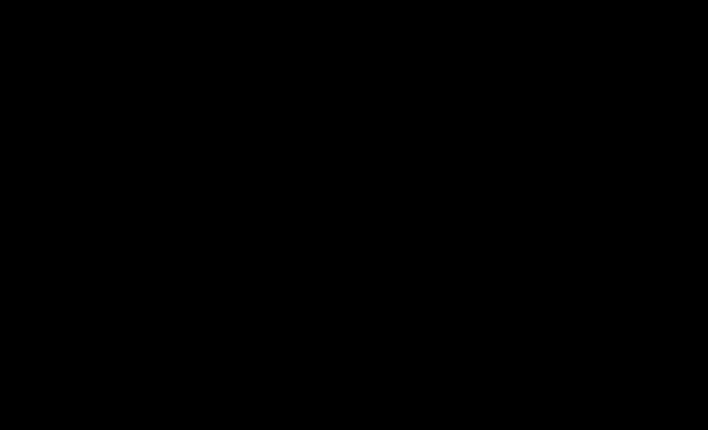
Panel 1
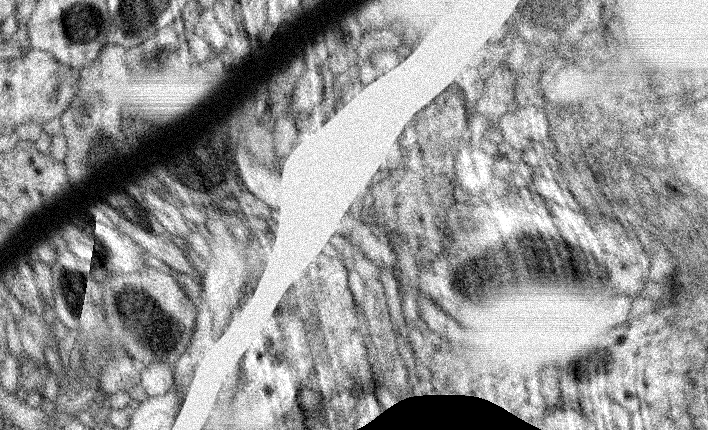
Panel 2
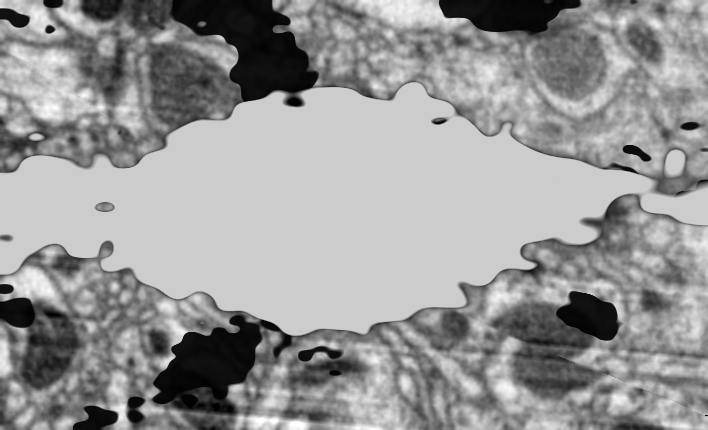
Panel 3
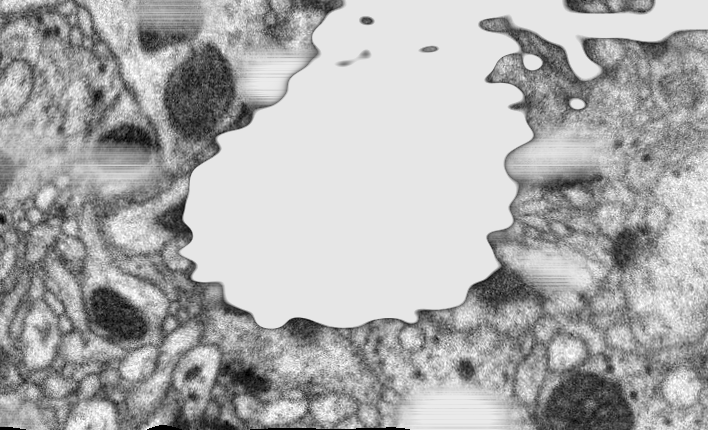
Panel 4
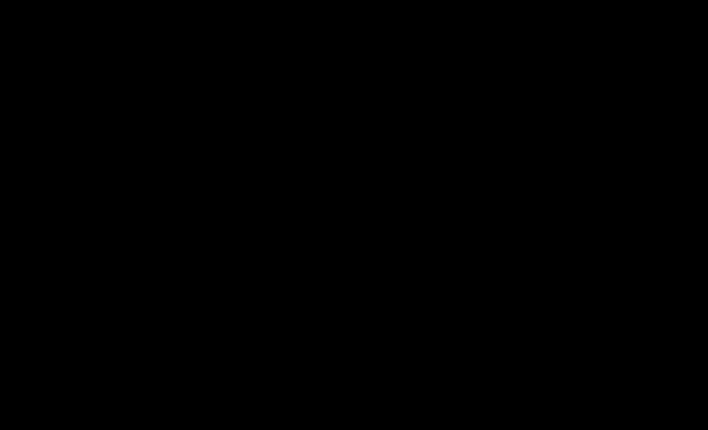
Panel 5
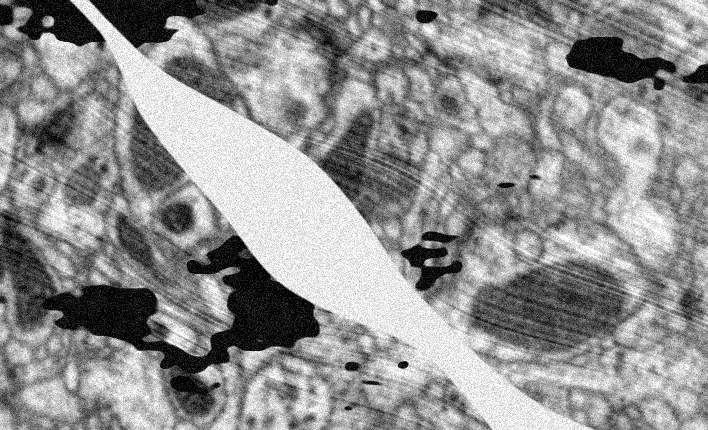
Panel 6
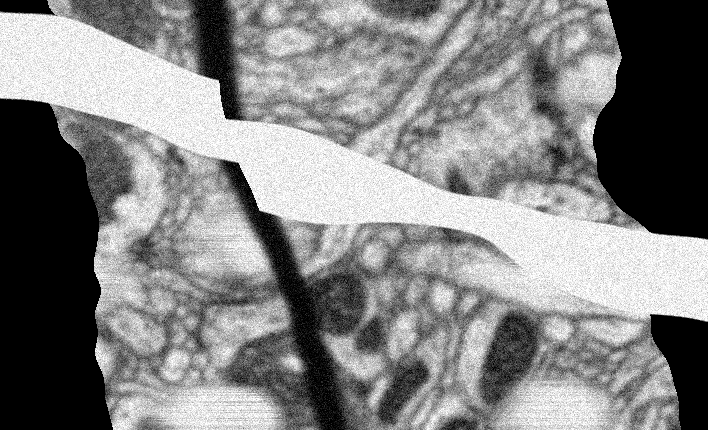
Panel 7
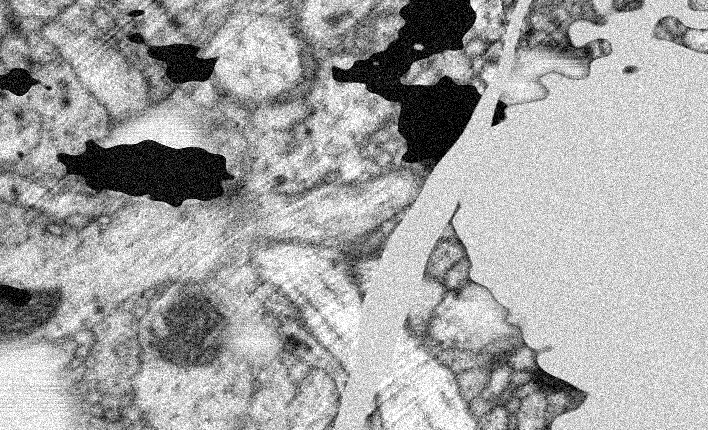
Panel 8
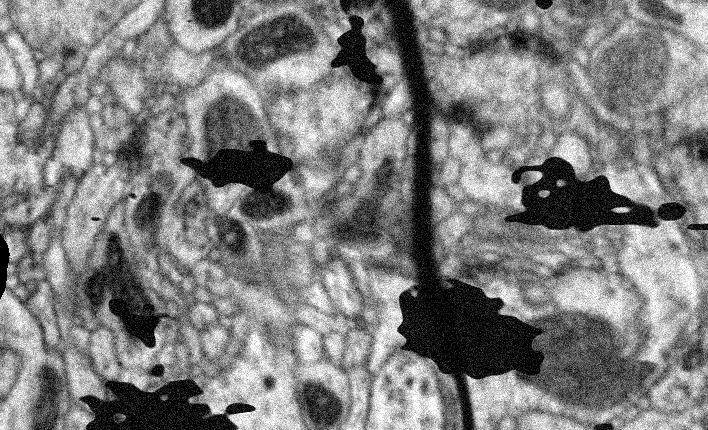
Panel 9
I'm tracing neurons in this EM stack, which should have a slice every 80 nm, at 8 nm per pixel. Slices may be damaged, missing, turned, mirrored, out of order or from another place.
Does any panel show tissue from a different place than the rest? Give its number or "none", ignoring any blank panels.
8

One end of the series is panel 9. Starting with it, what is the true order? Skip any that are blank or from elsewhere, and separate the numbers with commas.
9, 6, 2, 7, 3, 4

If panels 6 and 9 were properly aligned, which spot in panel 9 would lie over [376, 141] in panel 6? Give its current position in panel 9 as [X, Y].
[401, 198]

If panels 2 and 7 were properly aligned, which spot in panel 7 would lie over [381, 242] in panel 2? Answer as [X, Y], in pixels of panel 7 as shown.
[395, 100]

